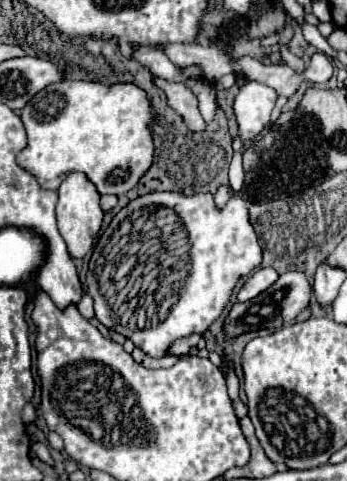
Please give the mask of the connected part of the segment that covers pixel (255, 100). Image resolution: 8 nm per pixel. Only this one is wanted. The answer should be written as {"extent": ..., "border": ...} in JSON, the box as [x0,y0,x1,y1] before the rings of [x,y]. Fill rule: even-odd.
{"extent":[235,82,277,140],"border":[[[243,82],[239,86],[239,94],[235,98],[235,116],[239,124],[241,140],[255,138],[265,124],[269,124],[269,116],[275,108],[277,94],[273,88],[259,82]]]}

